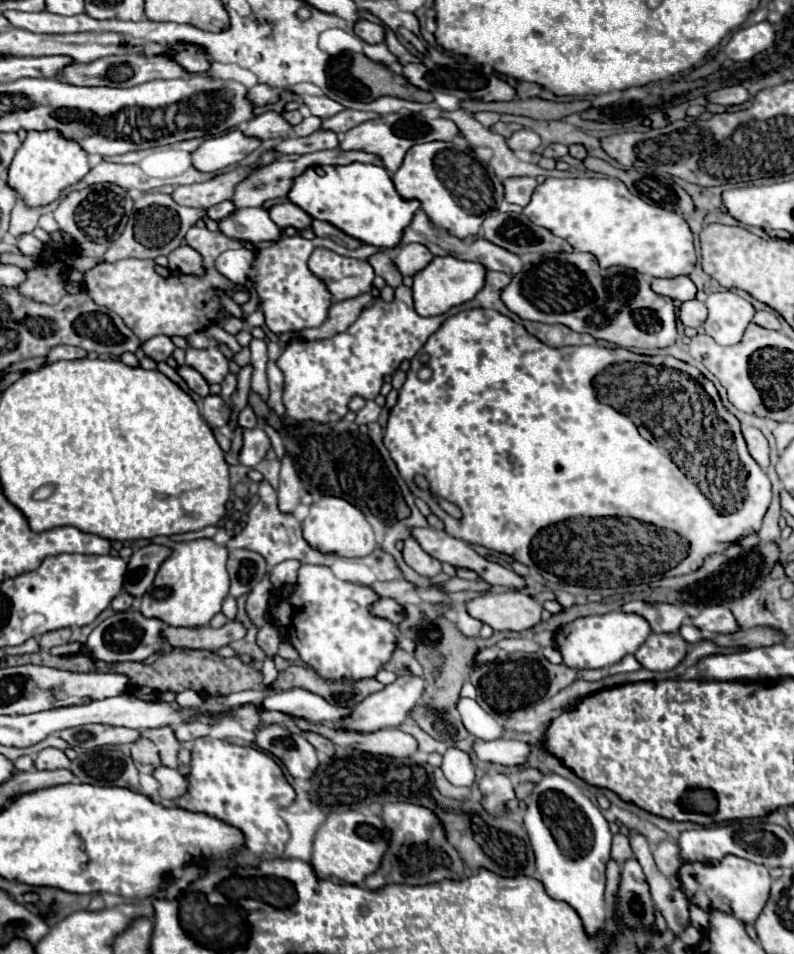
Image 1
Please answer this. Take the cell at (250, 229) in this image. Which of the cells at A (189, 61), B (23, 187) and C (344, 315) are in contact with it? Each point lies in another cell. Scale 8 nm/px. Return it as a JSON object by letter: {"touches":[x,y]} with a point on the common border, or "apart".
{"A":"apart","B":"apart","C":"apart"}

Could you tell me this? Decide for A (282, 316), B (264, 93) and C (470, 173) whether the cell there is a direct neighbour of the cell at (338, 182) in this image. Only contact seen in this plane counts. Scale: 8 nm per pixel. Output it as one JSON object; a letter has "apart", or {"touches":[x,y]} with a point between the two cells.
{"A":{"touches":[371,245]},"B":"apart","C":{"touches":[403,197]}}

